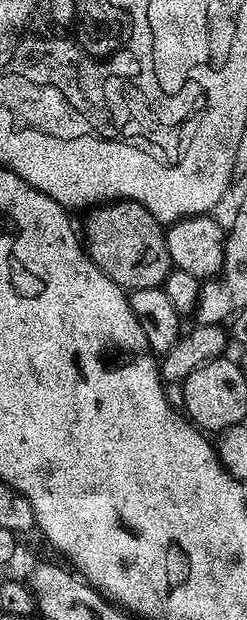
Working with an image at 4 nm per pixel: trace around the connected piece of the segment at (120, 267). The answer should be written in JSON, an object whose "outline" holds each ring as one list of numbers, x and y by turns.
{"outline":[[116,200,96,205,88,214,91,215,87,218,87,238,85,234,87,255,93,260,93,264,97,264,97,268,101,268,101,272,105,272,105,276,113,280,113,284,128,292,162,286,173,267,164,223,157,221,153,212,149,212,149,208,136,202]]}

